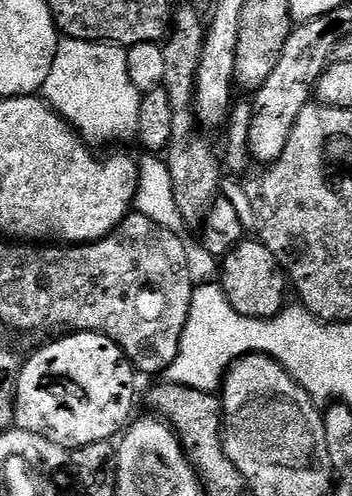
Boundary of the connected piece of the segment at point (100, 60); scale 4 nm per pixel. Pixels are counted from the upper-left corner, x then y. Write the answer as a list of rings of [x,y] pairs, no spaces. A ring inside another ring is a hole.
[[[62,38],[43,88],[43,98],[90,145],[117,143],[137,135],[142,93],[131,83],[126,48]]]

